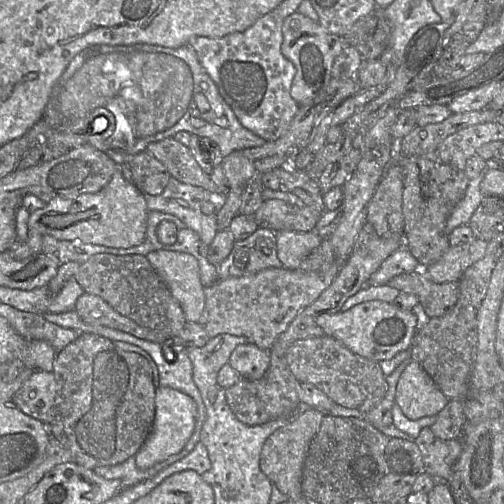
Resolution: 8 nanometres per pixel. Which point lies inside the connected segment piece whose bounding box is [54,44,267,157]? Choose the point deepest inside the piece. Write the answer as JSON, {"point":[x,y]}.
{"point":[153,92]}

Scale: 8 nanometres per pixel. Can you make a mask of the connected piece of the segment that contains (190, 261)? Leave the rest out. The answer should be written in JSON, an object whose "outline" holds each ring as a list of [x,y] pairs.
{"outline":[[[163,249],[151,251],[146,257],[180,304],[186,320],[199,322],[205,308],[205,287],[196,258]]]}

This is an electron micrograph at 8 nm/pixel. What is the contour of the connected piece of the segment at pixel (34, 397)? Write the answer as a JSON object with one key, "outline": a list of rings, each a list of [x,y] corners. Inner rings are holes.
{"outline":[[[34,371],[11,399],[23,413],[44,422],[49,429],[56,394],[54,373]]]}

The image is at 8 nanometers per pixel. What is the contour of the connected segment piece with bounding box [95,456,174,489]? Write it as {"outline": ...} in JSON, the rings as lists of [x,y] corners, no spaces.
{"outline":[[[135,456],[128,458],[126,461],[113,466],[100,466],[95,472],[105,479],[118,479],[121,481],[122,488],[133,487],[143,481],[153,478],[160,471],[172,465],[171,457],[158,462],[148,469],[141,470],[137,467]]]}

